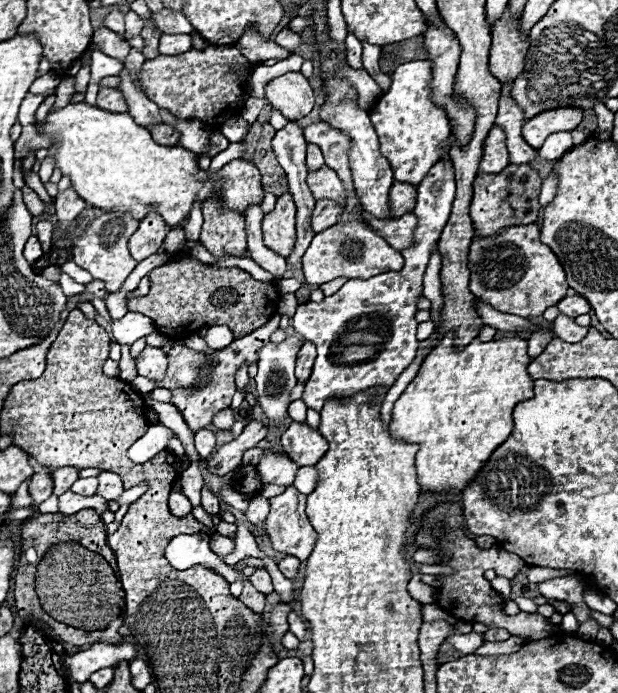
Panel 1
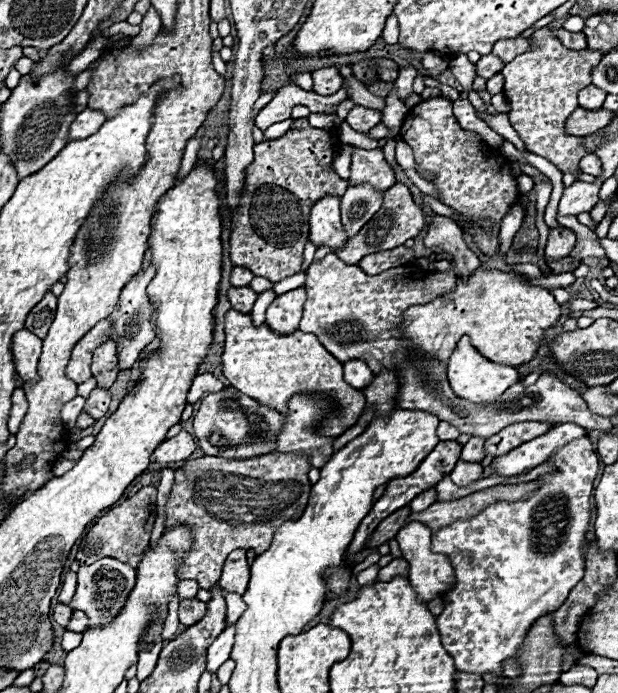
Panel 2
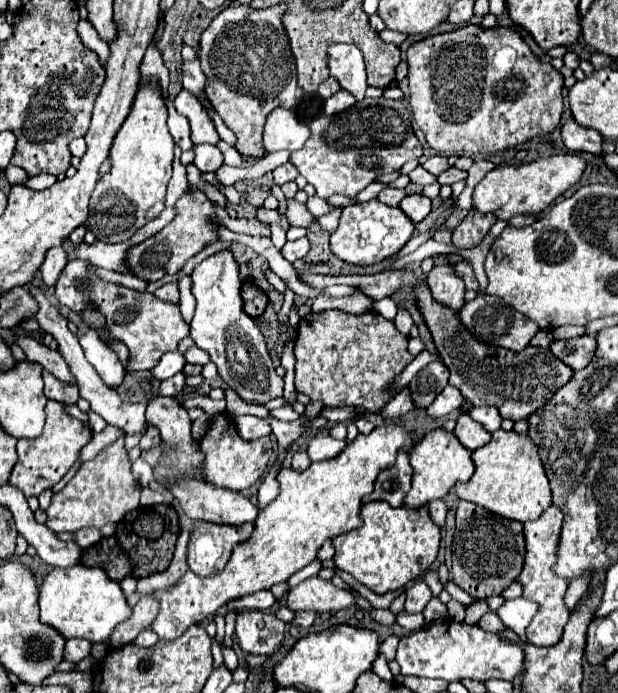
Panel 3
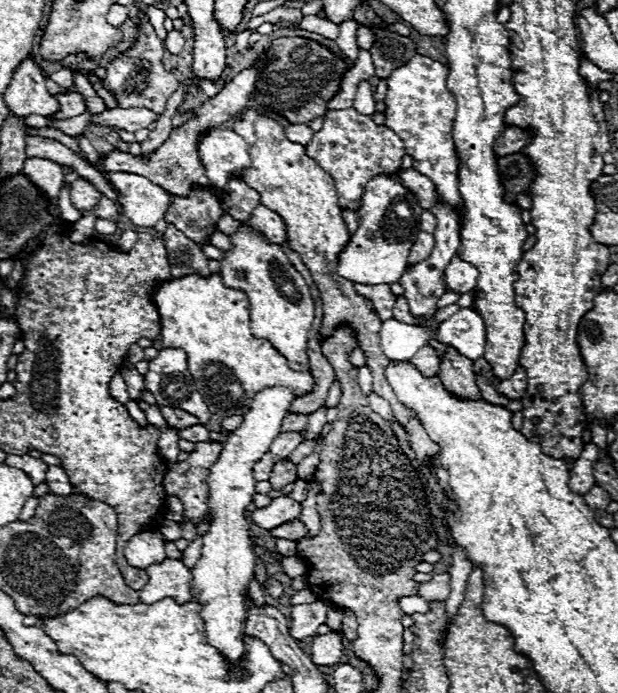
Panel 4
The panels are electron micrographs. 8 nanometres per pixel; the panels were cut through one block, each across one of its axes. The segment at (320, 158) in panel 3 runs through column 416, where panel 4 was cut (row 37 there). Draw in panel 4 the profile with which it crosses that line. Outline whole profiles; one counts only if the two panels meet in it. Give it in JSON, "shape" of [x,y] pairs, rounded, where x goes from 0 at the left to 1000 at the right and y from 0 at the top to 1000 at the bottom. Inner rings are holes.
{"shape":[[[227,23],[227,29],[230,29],[230,35],[227,35],[227,49],[223,49],[220,63],[204,78],[197,78],[194,84],[184,84],[175,92],[168,124],[184,130],[194,156],[233,153],[233,156],[243,156],[243,159],[262,165],[265,156],[269,156],[272,141],[285,133],[291,115],[262,95],[262,78],[265,78],[265,69],[262,66],[265,63],[252,52],[246,35],[239,32],[236,23],[233,26]]]}

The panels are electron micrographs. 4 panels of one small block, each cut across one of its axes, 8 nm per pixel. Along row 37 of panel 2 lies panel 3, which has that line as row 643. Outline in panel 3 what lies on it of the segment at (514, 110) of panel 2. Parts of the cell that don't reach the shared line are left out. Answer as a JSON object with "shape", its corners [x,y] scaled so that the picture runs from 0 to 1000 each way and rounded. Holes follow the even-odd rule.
{"shape":[[[890,730],[887,736],[880,736],[880,742],[871,750],[848,753],[851,808],[848,808],[848,823],[838,831],[838,840],[848,846],[845,860],[874,872],[874,880],[864,889],[864,898],[851,909],[851,918],[854,918],[858,929],[864,929],[864,932],[893,932],[893,929],[900,929],[909,918],[909,909],[913,909],[919,892],[922,892],[922,883],[913,874],[913,854],[916,854],[919,843],[916,843],[916,837],[903,834],[893,825],[893,814],[900,811],[896,794],[903,788],[909,747],[913,747],[909,736],[900,733],[900,730]]]}

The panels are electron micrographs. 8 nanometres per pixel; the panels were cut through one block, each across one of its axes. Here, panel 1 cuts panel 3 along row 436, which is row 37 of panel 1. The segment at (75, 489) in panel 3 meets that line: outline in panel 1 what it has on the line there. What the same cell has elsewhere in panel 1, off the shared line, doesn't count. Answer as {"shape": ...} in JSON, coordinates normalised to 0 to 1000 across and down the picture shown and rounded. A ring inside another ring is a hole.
{"shape":[[[181,14],[178,20],[168,23],[168,38],[188,46],[194,55],[201,55],[201,20],[191,14]]]}

